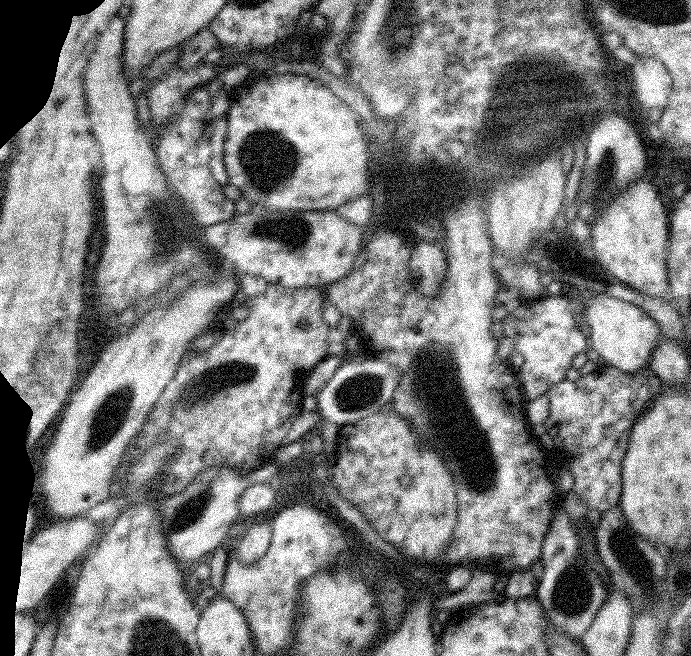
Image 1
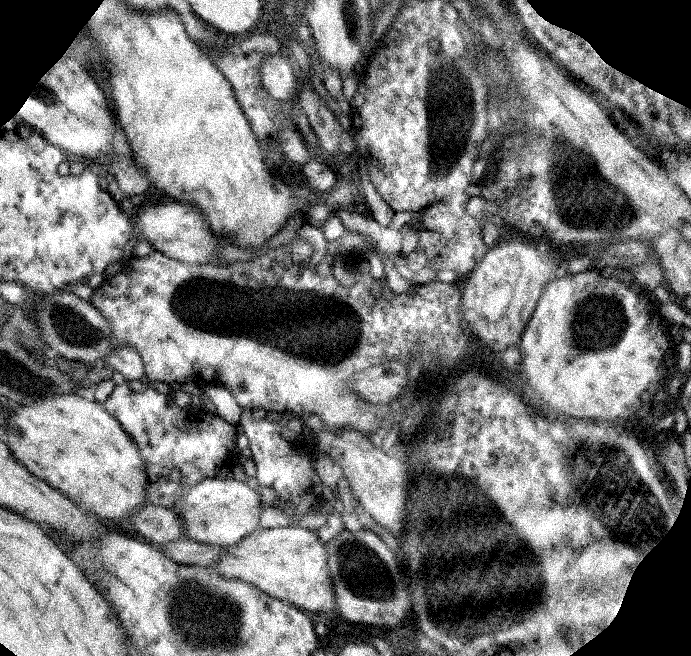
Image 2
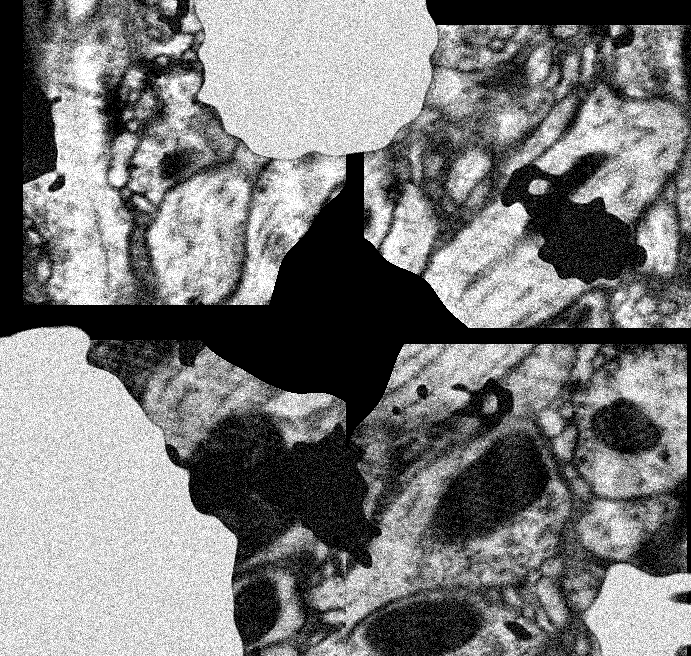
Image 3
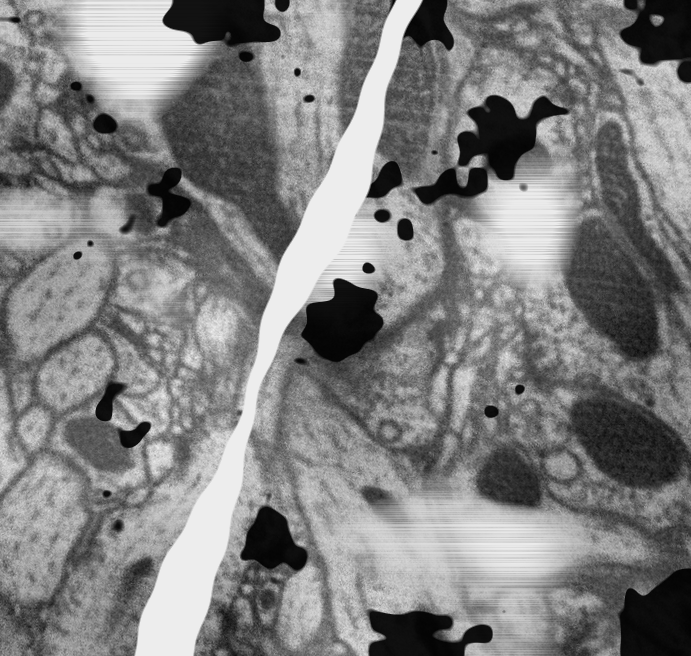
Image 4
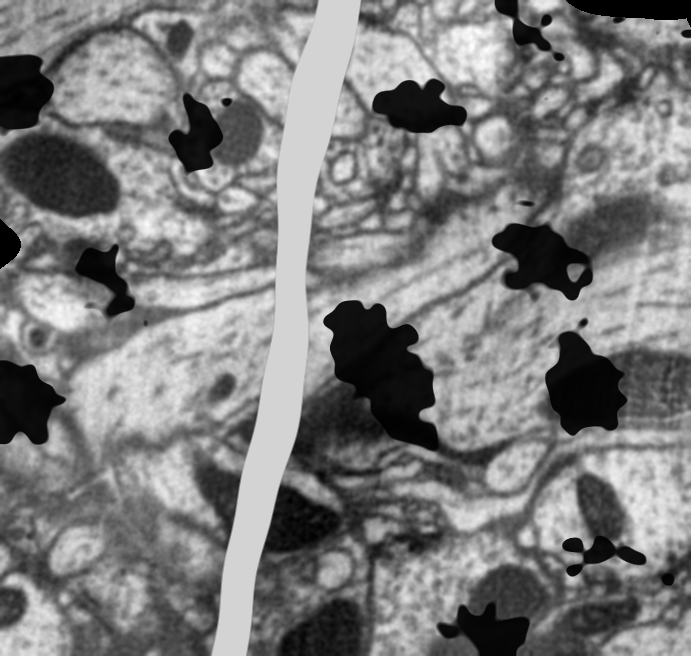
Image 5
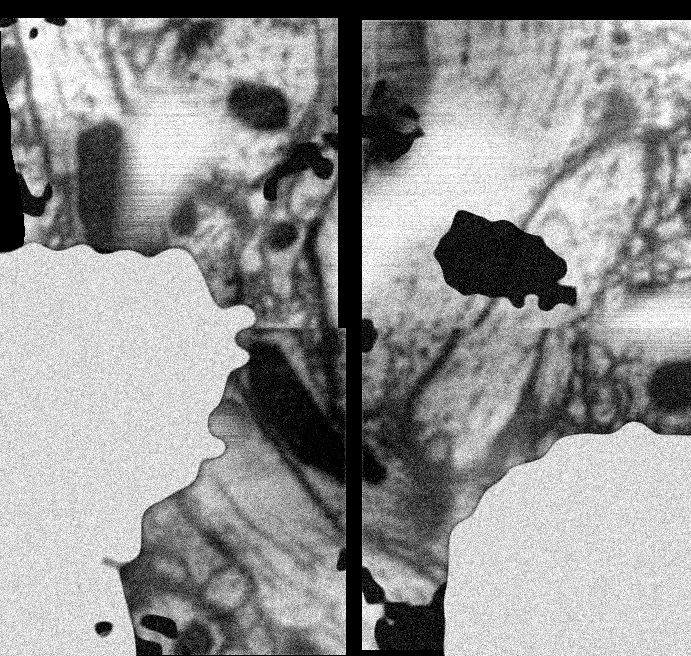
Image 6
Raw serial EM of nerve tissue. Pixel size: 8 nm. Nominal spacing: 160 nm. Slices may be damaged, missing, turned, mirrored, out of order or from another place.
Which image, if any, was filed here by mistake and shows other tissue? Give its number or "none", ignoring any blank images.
none

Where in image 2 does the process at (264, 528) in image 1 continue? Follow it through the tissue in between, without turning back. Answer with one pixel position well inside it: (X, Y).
(275, 77)

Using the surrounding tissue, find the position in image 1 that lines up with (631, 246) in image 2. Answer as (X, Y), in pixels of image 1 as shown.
(182, 176)

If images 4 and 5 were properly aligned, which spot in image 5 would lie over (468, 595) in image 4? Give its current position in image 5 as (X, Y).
(124, 486)

